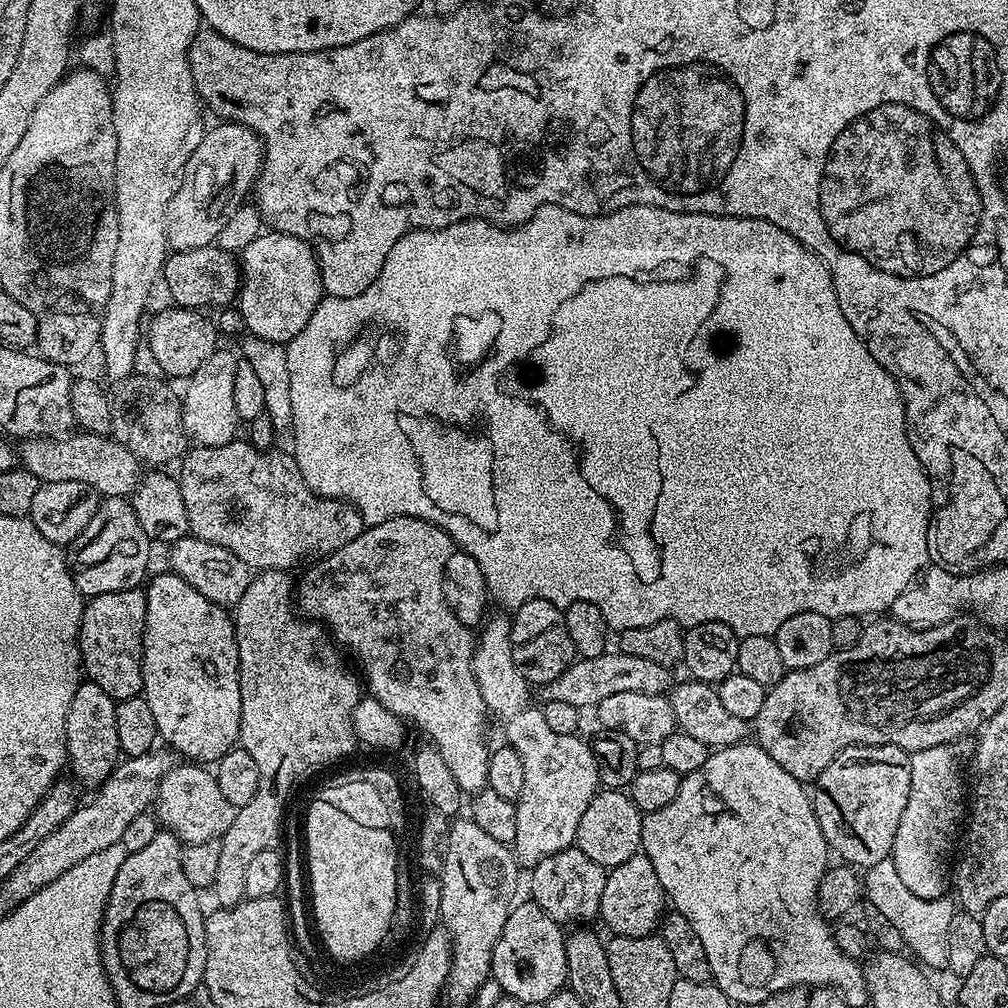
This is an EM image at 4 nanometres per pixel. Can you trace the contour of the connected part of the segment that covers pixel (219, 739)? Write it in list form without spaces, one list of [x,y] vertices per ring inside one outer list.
[[[164,570],[161,576],[147,581],[146,626],[144,627],[144,663],[140,665],[145,702],[154,714],[154,726],[159,739],[164,740],[173,753],[181,752],[188,762],[208,766],[221,760],[239,741],[242,718],[242,694],[240,693],[240,663],[236,645],[236,625],[221,605],[210,602],[190,582]]]

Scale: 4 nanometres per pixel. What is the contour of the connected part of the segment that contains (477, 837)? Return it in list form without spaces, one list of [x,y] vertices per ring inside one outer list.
[[[460,819],[451,821],[444,868],[438,873],[439,919],[452,942],[452,961],[446,985],[446,1000],[452,1004],[470,1003],[476,991],[484,983],[489,983],[494,946],[498,946],[502,926],[506,926],[506,918],[512,913],[517,899],[516,883],[520,880],[521,872],[509,845],[490,838],[490,834],[485,834],[472,819]]]

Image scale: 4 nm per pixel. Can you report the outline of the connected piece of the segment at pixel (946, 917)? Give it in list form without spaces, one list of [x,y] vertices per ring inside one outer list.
[[[889,858],[876,867],[867,869],[864,874],[864,892],[868,902],[880,910],[890,922],[896,925],[904,936],[909,951],[929,969],[942,970],[947,967],[949,960],[949,930],[956,908],[953,901],[947,897],[926,900],[905,886],[898,875],[897,867]]]

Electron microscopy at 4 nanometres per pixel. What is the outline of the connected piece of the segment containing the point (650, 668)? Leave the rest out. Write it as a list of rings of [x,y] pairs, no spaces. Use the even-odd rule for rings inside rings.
[[[619,650],[605,651],[598,658],[577,658],[571,666],[554,682],[543,685],[543,699],[570,702],[570,706],[581,710],[595,709],[602,698],[611,698],[613,694],[654,694],[659,696],[673,687],[673,673],[663,668],[658,662],[646,662],[646,658],[634,658],[634,654],[626,654]]]

